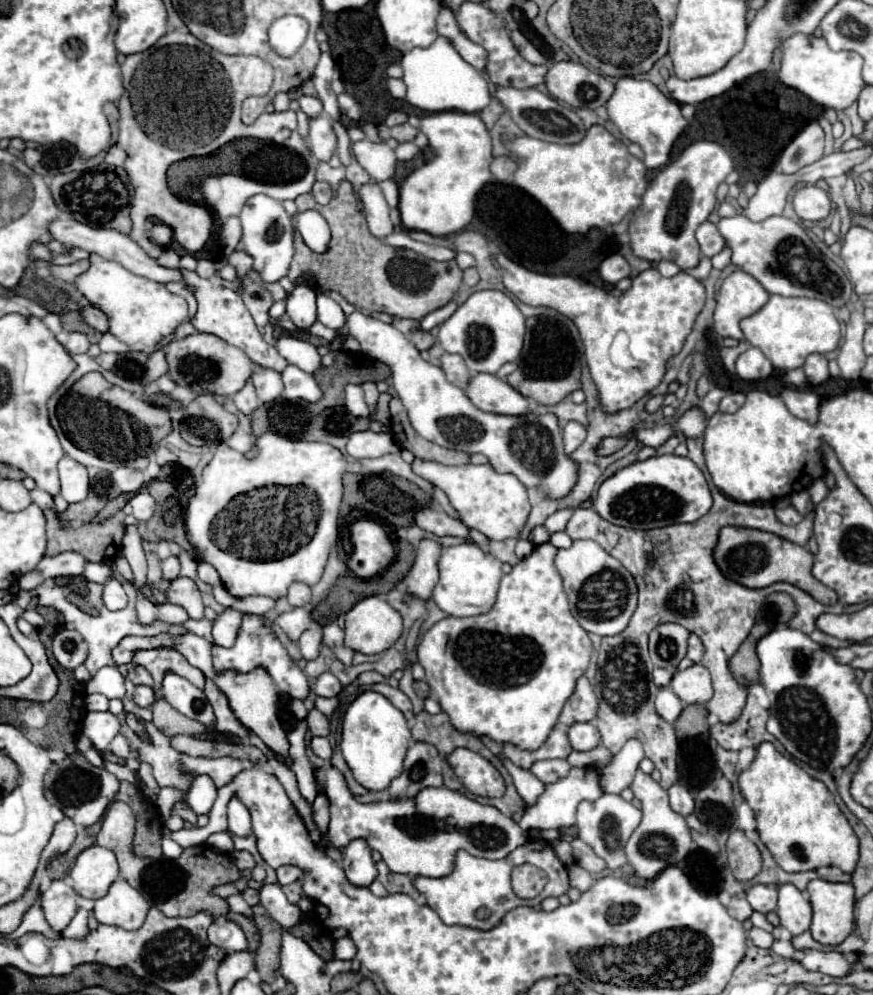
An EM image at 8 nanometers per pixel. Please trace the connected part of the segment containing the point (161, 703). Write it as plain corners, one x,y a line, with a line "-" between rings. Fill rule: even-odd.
160,698
158,702
154,702
152,706
154,712
154,724
160,732
164,732
168,738
176,736
176,734
202,734
206,730
206,726
202,726
200,722
194,722
192,718
186,718
184,714
180,714
178,710
174,710
164,698

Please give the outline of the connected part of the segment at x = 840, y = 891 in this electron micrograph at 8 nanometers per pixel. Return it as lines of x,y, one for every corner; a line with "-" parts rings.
812,880
808,884
810,904
812,904
812,924
810,934
820,944
840,944
854,930
854,886
852,884
834,884
826,880

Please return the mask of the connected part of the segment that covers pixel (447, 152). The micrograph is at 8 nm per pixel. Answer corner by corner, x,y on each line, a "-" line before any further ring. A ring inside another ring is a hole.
458,110
426,114
422,118
420,130
426,134
426,138
430,142
430,148
434,150
434,158
430,162
426,162
422,168
414,170
400,188
398,208
400,208
400,216
402,216
402,226
404,226
404,230
422,230
432,236
448,236
448,234
464,230
464,226
472,220
476,194
492,178
490,168
488,168
492,162
490,134
478,114
462,114

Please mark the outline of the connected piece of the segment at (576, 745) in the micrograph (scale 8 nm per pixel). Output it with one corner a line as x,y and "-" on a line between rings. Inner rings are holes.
576,722
574,726
570,726
570,744
574,750
580,750
580,752
586,752
586,750
592,750
600,744
600,734
598,734
598,728
590,722

